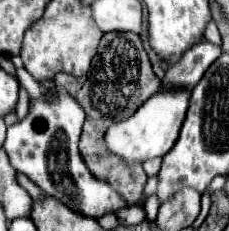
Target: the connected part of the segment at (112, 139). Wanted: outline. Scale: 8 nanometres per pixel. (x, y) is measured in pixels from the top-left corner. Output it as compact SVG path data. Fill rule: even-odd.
M181 89L177 93L155 93L145 105L137 109L137 113L117 125L111 125L105 133L105 149L111 155L117 155L125 161L127 167L135 163L145 163L153 157L163 157L175 145L181 125L185 121L185 113L189 107L189 91Z

